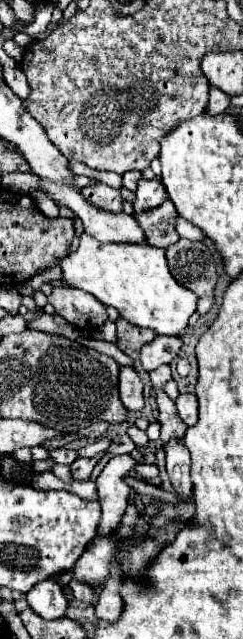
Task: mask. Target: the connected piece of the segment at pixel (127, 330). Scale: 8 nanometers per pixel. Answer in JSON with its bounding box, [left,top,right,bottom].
[117,319,157,359]

